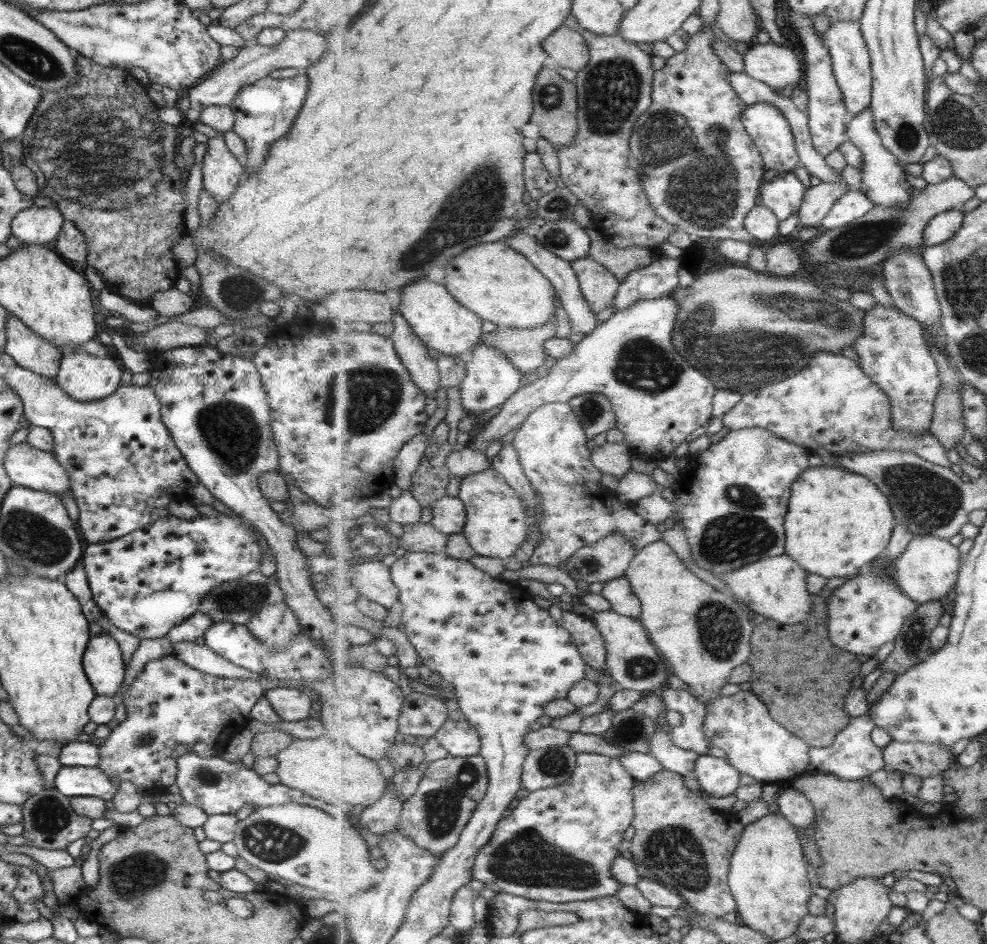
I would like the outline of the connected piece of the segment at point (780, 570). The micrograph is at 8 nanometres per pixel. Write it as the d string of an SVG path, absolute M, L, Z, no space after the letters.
M783 554L779 558L767 558L763 562L723 573L720 580L729 584L731 595L743 600L754 617L767 616L781 624L797 625L809 620L814 610L812 594L807 588L808 576L807 570L803 570L791 556Z

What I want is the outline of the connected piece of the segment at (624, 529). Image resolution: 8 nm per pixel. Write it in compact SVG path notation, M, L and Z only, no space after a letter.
M568 402L547 403L536 408L515 432L512 445L518 450L533 490L542 499L542 540L530 565L559 567L583 547L593 545L611 533L621 533L633 542L637 552L651 542L662 540L657 526L639 517L632 504L622 502L616 494L607 494L606 488L601 486L604 472L594 465L593 450L587 447L587 439L582 422Z

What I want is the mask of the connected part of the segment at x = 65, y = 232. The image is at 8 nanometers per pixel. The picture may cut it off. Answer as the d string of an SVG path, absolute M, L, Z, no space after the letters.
M64 222L61 225L57 238L55 238L55 250L74 268L78 264L86 263L88 257L84 236L71 222Z

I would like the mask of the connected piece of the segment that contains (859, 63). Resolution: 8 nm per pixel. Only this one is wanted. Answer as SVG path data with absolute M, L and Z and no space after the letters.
M839 22L830 25L830 29L824 36L824 43L832 56L835 78L838 79L839 88L843 91L850 114L857 115L869 109L874 90L872 56L863 38L863 32L859 28L859 22Z

